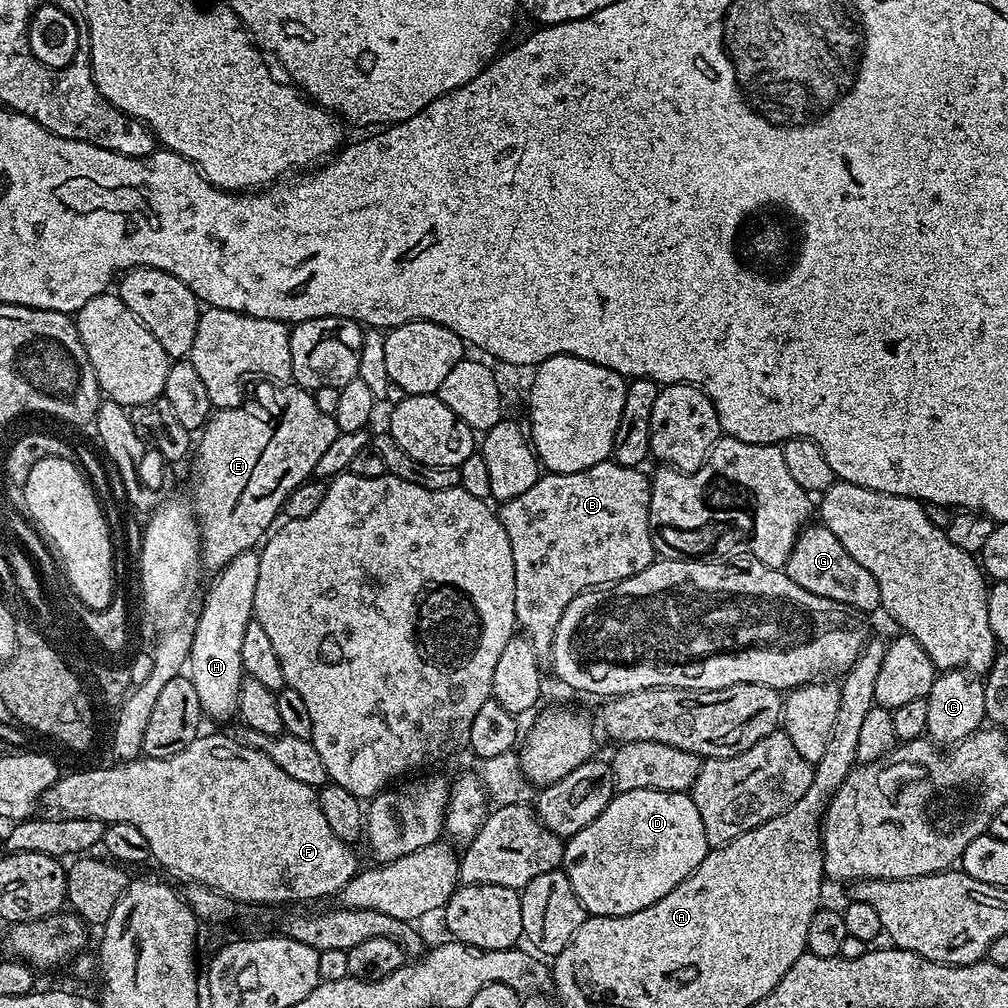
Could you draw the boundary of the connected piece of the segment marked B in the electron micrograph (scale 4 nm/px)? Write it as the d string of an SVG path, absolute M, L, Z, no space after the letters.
M611 459L602 461L598 466L590 466L590 470L582 470L578 474L544 474L526 494L518 494L518 498L510 498L499 505L498 515L506 530L506 538L510 538L510 550L514 550L514 614L519 631L532 643L532 648L538 654L551 653L554 642L554 630L558 630L558 618L562 618L562 610L578 598L587 588L602 588L605 584L613 584L622 578L630 578L657 559L658 552L652 545L654 529L650 522L650 490L652 481L647 475L643 476L640 468L624 468Z

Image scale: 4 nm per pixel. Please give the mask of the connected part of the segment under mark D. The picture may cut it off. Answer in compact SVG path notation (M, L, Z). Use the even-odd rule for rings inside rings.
M626 790L616 792L606 810L590 826L567 837L562 870L570 878L570 886L574 886L574 894L578 894L588 916L625 916L654 906L658 898L666 898L674 886L694 874L708 851L710 845L706 826L702 826L702 814L698 814L698 806L694 806L688 792Z

